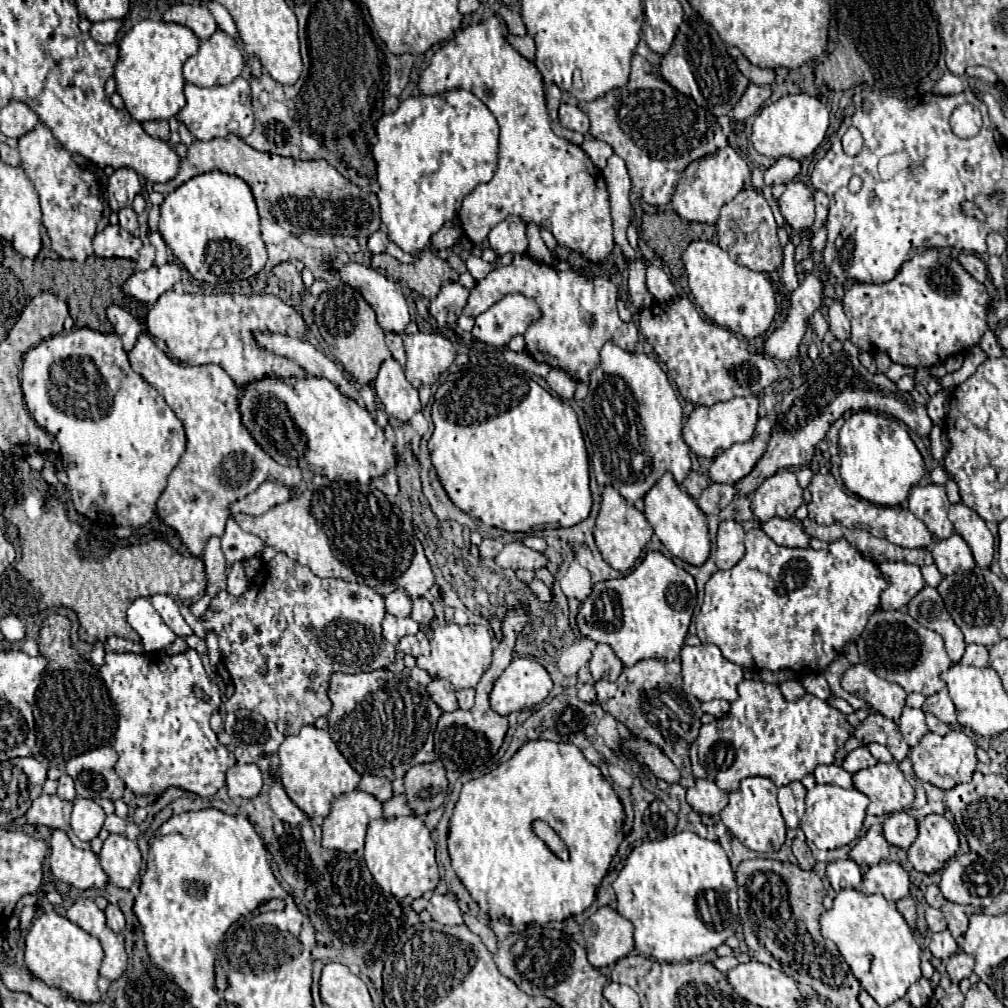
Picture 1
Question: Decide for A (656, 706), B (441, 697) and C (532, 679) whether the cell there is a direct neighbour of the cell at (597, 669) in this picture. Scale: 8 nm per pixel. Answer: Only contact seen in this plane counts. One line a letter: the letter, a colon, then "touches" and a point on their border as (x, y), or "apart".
A: touches (614, 680)
B: apart
C: apart

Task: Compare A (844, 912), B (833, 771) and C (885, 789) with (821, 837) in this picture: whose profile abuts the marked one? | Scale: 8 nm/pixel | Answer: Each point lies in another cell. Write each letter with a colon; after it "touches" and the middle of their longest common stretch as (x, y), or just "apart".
A: apart
B: touches (836, 785)
C: touches (865, 796)

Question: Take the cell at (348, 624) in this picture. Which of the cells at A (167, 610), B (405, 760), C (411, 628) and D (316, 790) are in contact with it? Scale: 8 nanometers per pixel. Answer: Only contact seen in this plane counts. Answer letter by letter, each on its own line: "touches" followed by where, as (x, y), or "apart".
A: touches (185, 619)
B: touches (349, 674)
C: touches (383, 635)
D: touches (299, 730)

